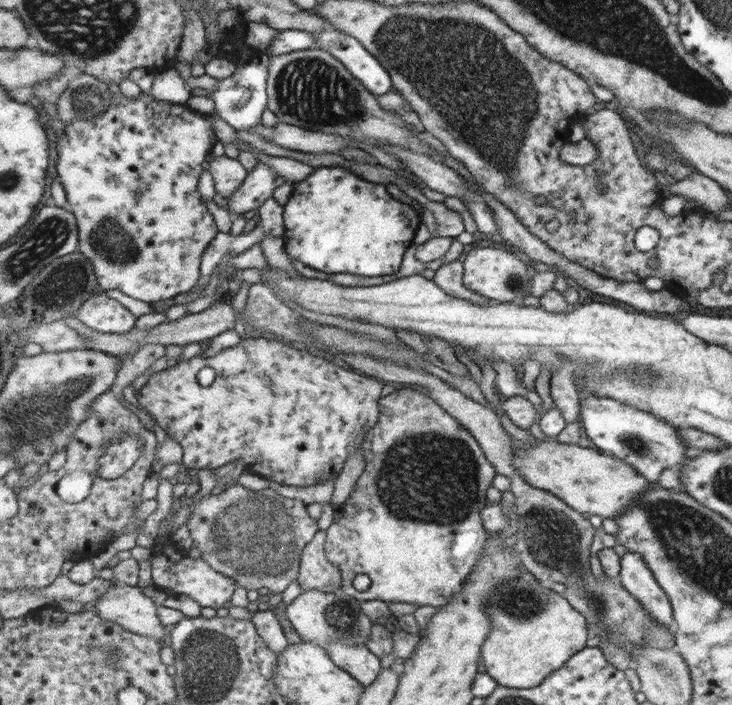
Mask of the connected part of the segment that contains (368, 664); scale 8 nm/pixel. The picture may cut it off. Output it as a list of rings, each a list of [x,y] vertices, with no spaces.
[[[328,642],[324,648],[335,664],[358,679],[364,687],[376,679],[381,669],[380,659],[375,657],[365,644]]]

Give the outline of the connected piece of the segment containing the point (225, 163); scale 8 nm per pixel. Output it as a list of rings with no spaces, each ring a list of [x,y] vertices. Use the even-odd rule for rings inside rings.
[[[223,155],[212,158],[209,164],[208,171],[213,175],[217,192],[222,197],[229,198],[237,193],[249,174],[238,157],[233,159]]]

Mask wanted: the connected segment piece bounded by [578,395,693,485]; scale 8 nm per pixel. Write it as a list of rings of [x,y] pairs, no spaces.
[[[591,395],[590,397],[578,400],[579,416],[581,416],[581,426],[585,436],[593,442],[593,446],[598,448],[601,453],[611,455],[627,463],[633,470],[638,471],[649,484],[656,485],[661,471],[669,467],[675,467],[675,470],[683,470],[686,462],[690,460],[692,455],[689,446],[686,446],[686,441],[679,435],[679,428],[665,424],[641,410],[635,410],[631,406],[623,406],[619,402],[610,398],[599,398]]]

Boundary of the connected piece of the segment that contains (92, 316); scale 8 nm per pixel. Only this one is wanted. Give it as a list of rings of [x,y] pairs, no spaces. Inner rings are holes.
[[[104,293],[92,296],[80,308],[77,317],[89,328],[105,334],[123,334],[135,326],[135,314],[131,314],[121,302]]]

